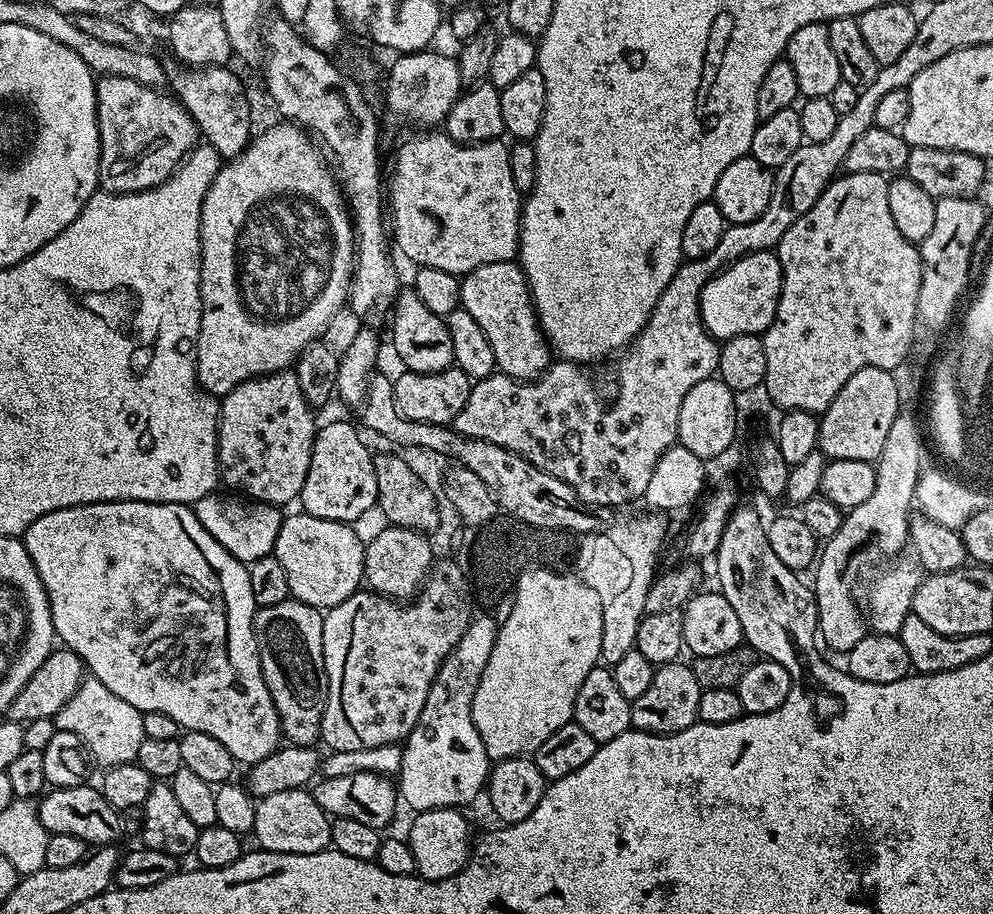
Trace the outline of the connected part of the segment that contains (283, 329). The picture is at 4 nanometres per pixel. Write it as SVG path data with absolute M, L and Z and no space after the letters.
M279 122L279 123L280 123L280 124L276 124L276 125L274 125L274 126L273 126L273 128L268 128L268 129L266 129L266 130L265 130L265 132L264 132L264 133L262 133L262 134L261 134L261 136L259 136L259 134L256 134L256 135L253 135L253 136L252 136L252 137L251 137L251 139L249 139L249 142L248 142L248 144L247 144L247 145L246 145L246 147L244 147L244 151L243 151L243 152L241 152L241 153L240 153L240 155L238 155L238 156L234 156L234 157L231 157L231 159L229 159L229 160L228 160L228 161L227 161L227 163L225 163L225 164L224 164L224 165L223 165L223 167L221 167L221 170L220 170L220 172L219 172L219 173L218 173L218 174L217 174L217 176L216 176L216 177L215 177L215 178L214 178L214 182L213 182L213 183L212 183L212 185L211 185L211 186L210 186L210 190L206 190L206 198L205 198L205 199L204 199L204 201L203 201L203 202L202 202L202 218L201 218L201 219L200 219L200 301L201 301L201 302L202 302L202 322L201 322L201 323L200 323L200 329L199 329L199 330L198 330L198 346L197 346L197 347L196 347L196 382L197 382L197 384L199 384L199 385L200 385L200 387L201 387L201 388L203 388L203 389L204 389L204 391L205 391L205 392L207 392L207 393L208 393L208 395L210 395L210 396L214 396L214 397L217 397L217 398L222 398L222 397L223 397L223 396L224 396L224 395L225 395L225 394L227 394L227 393L228 393L228 392L229 392L229 391L230 391L230 390L234 390L234 386L238 386L238 385L239 385L239 384L240 384L240 383L241 383L241 382L243 382L243 380L251 380L251 379L252 379L252 377L253 377L253 376L268 376L268 375L269 375L269 374L270 374L270 373L271 373L271 372L283 372L283 371L285 371L285 370L288 370L288 369L291 369L291 368L292 368L292 367L293 367L293 365L295 365L295 362L296 362L296 358L297 358L297 356L299 356L299 354L300 354L300 351L301 351L301 350L303 350L303 349L304 349L304 348L306 348L306 347L309 347L309 346L311 346L311 345L313 345L313 344L315 344L315 343L317 343L317 341L319 341L319 340L320 340L320 339L321 339L321 337L320 337L320 335L322 335L322 334L323 334L323 332L324 332L324 331L326 331L326 330L327 330L327 328L328 328L328 327L330 327L330 326L331 326L331 324L332 324L332 319L334 319L334 318L335 318L335 316L336 316L336 315L338 315L338 314L339 314L339 312L340 312L340 307L341 307L341 308L342 308L342 309L343 309L343 308L344 308L344 307L345 307L345 304L346 304L346 301L347 301L347 299L348 299L348 287L350 287L350 285L351 285L351 284L352 284L352 267L354 267L354 265L356 265L356 254L355 254L355 251L354 251L354 249L355 249L355 247L356 247L356 237L355 237L355 235L354 235L354 229L353 229L353 227L352 227L352 222L351 222L351 219L350 219L350 213L349 213L349 211L348 211L348 209L347 209L347 207L346 207L346 200L345 200L345 197L344 197L344 196L343 196L343 195L342 195L342 188L341 188L341 185L340 185L340 184L339 184L339 183L338 183L338 180L337 180L337 177L336 177L336 176L335 176L335 175L334 175L334 172L333 172L333 169L332 169L332 168L331 168L331 167L330 167L330 164L329 164L329 168L330 168L330 169L328 169L328 164L327 164L327 162L326 162L326 161L324 161L324 156L325 156L325 153L324 153L324 152L323 152L323 151L321 151L321 149L320 149L320 148L319 148L319 147L318 147L318 144L317 144L317 141L316 141L316 140L315 140L315 139L313 139L313 137L312 137L312 136L311 136L311 135L309 135L309 133L307 133L307 132L305 132L305 131L304 131L304 129L302 129L302 128L297 128L297 127L296 127L296 125L295 125L295 124L293 124L293 123L291 123L291 122Z

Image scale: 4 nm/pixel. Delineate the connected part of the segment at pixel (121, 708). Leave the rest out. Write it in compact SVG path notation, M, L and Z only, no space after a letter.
M85 678L78 686L74 698L58 710L54 717L57 732L78 734L88 748L88 755L97 765L104 764L105 769L119 764L133 763L138 754L138 746L142 746L144 735L144 713L130 706L130 702L122 702L114 690L106 690L102 682L94 678Z

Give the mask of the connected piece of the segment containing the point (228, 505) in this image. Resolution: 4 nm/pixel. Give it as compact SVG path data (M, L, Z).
M213 494L195 501L194 511L198 522L202 522L202 526L206 526L206 530L210 530L210 534L227 552L234 554L234 558L253 562L273 555L282 519L281 509L248 498L237 498L232 494L220 495Z

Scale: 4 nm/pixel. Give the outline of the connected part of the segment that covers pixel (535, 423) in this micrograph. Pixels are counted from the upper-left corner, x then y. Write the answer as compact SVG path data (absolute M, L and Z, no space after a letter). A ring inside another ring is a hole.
M875 87L863 89L854 110L840 116L838 126L834 126L826 142L801 144L794 154L790 154L787 162L782 162L782 166L775 169L770 202L766 210L754 218L754 222L728 224L722 238L718 238L718 246L714 246L710 254L700 260L685 259L681 263L674 278L670 278L670 286L662 290L644 329L611 363L604 366L609 368L591 372L591 367L560 358L549 363L548 369L534 380L515 380L497 370L473 383L470 398L466 398L462 414L452 420L451 427L464 436L494 442L516 452L534 466L546 470L546 474L562 478L562 482L576 491L580 501L593 509L620 508L623 504L634 503L636 499L639 501L650 486L650 478L662 454L666 454L666 450L677 443L678 414L682 414L682 401L686 394L690 394L698 382L713 379L720 366L720 344L704 329L700 313L700 295L706 282L735 260L749 256L751 252L767 252L779 245L782 234L786 234L786 230L790 230L790 226L794 226L802 214L809 212L828 185L837 179L844 167L846 154L850 154L850 146L864 131L873 127L874 110L878 110L879 97L880 92Z

